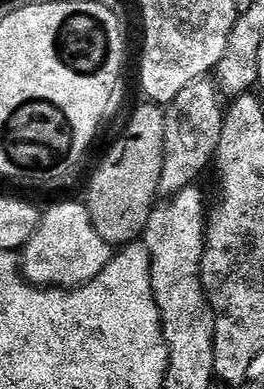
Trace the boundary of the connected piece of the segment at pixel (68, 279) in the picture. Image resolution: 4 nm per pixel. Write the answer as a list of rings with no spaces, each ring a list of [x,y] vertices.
[[[82,201],[79,202],[59,202],[56,206],[51,206],[48,210],[42,211],[39,227],[37,232],[33,232],[33,236],[23,245],[21,251],[21,269],[23,271],[24,278],[28,282],[32,282],[35,286],[42,286],[44,288],[78,288],[80,286],[87,285],[89,280],[93,280],[98,274],[111,262],[113,257],[113,248],[105,240],[101,240],[101,236],[97,236],[97,228],[93,228],[93,220],[89,216],[86,205]]]

